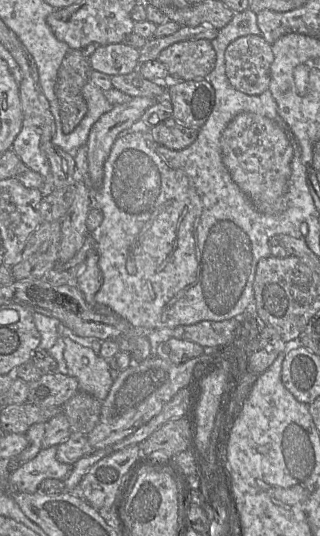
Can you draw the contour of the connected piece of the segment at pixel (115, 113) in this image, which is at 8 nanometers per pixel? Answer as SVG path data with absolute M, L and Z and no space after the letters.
M133 97L129 102L113 105L113 108L103 114L92 126L87 141L89 189L98 190L102 187L104 178L104 164L110 154L113 144L124 132L141 121L144 112L155 103L148 97Z

